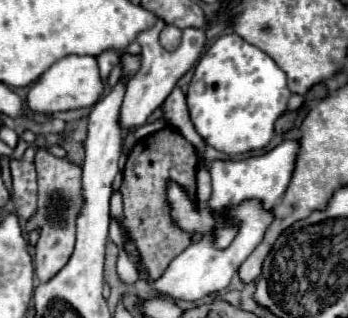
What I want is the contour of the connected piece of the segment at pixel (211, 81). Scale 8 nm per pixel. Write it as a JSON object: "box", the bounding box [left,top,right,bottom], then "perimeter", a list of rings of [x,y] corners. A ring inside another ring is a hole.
{"box":[187,35,291,155],"perimeter":[[[221,35],[201,57],[187,91],[191,121],[203,141],[227,155],[257,151],[273,137],[275,119],[287,111],[291,91],[277,63],[239,35]]]}

